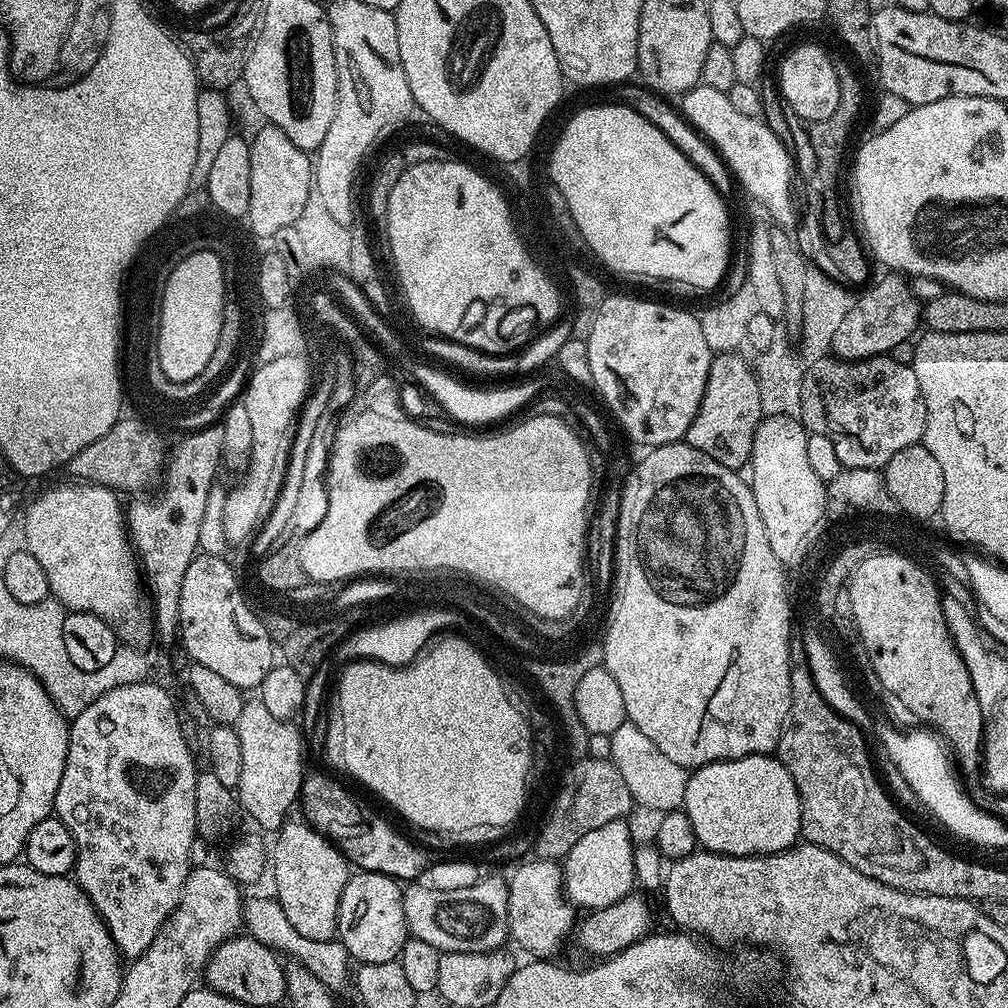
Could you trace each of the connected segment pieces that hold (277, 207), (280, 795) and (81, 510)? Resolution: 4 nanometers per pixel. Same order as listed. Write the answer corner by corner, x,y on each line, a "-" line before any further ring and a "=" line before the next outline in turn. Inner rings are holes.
269,123
263,127
250,136
250,206
246,224
253,237
272,238
278,230
295,225
303,214
314,191
314,160
294,146
282,130
=
258,698
245,699
242,718
234,725
238,742
242,746
242,778
238,789
241,809
257,824
257,829
265,828
269,834
280,831
288,812
300,800
300,787
306,775
304,752
306,744
300,741
300,732
295,723
279,720
266,710
=
71,482
72,484
60,484
54,486
42,494
38,495
29,506
24,516
24,540
27,550
30,554
34,554
34,558
38,558
38,563
42,565
42,570
46,570
46,578
48,579
49,593
55,599
64,605
65,609
74,612
89,612
98,618
105,620
107,624
113,628
123,629
123,624
132,624
140,616
140,592
142,596
142,573
140,565
136,559
136,549
133,548
131,539
128,535
126,516
122,502
120,504
119,495
112,489
85,482

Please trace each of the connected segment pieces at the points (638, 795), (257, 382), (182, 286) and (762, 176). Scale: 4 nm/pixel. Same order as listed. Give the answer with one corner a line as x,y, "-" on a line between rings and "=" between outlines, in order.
627,722
618,726
618,730
614,730
614,734
610,736
610,754
612,765
616,767
618,774
622,774
622,782
626,782
633,801
639,807
641,804
656,812
655,814
683,809
689,769
666,758
666,754
662,754
662,750
658,750
658,746
654,746
654,742
650,742
650,738
646,738
646,734
638,730
638,726
=
300,359
275,360
267,367
257,367
244,388
244,416
248,419
248,428
252,431
252,445
248,448
248,469
237,488
229,487
225,498
225,534
223,539
232,544
251,541
264,527
270,510
274,510
274,502
278,502
284,479
288,473
288,463
292,453
292,439
296,436
298,413
304,407
310,391
310,371
=
214,252
192,253
176,266
161,298
160,325
157,326
157,354
166,378
176,384
202,374
214,354
222,334
224,310
223,262
=
703,82
696,85
688,92
683,93
684,108
682,115
697,132
703,134
710,141
713,148
719,152
724,163
727,164
729,172
733,177
757,200
758,203
764,204
768,211
767,219
773,225
781,228
792,230
797,227
798,215
796,216
796,204
792,201
792,156
789,145
784,144
776,135
768,129
768,125
763,119
755,120
754,118
745,118
735,106
730,102
726,92
714,90
706,86

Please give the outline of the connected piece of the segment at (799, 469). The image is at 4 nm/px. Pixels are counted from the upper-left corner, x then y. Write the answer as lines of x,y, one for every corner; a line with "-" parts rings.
765,415
754,434
752,443
752,459
750,469
750,487
754,494
754,502
758,506
758,514
762,518
762,526
766,526
766,539
770,542
770,550
774,550
774,558
781,560
787,555
796,554
806,542
806,533
814,530
820,521
825,519
826,481
814,474
806,455
806,442
809,431
800,423
795,415

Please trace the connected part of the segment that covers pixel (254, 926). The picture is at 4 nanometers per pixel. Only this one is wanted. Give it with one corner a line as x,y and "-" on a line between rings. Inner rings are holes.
249,897
244,903
244,923
245,931
256,941
262,942
268,948
290,957
293,961
301,963
304,968
312,972
316,978
321,980
322,984
329,988
333,994
340,994
340,991
349,989
352,980
352,970
350,957
343,943
339,939
318,940
305,938
295,930
290,924
286,912
275,897

